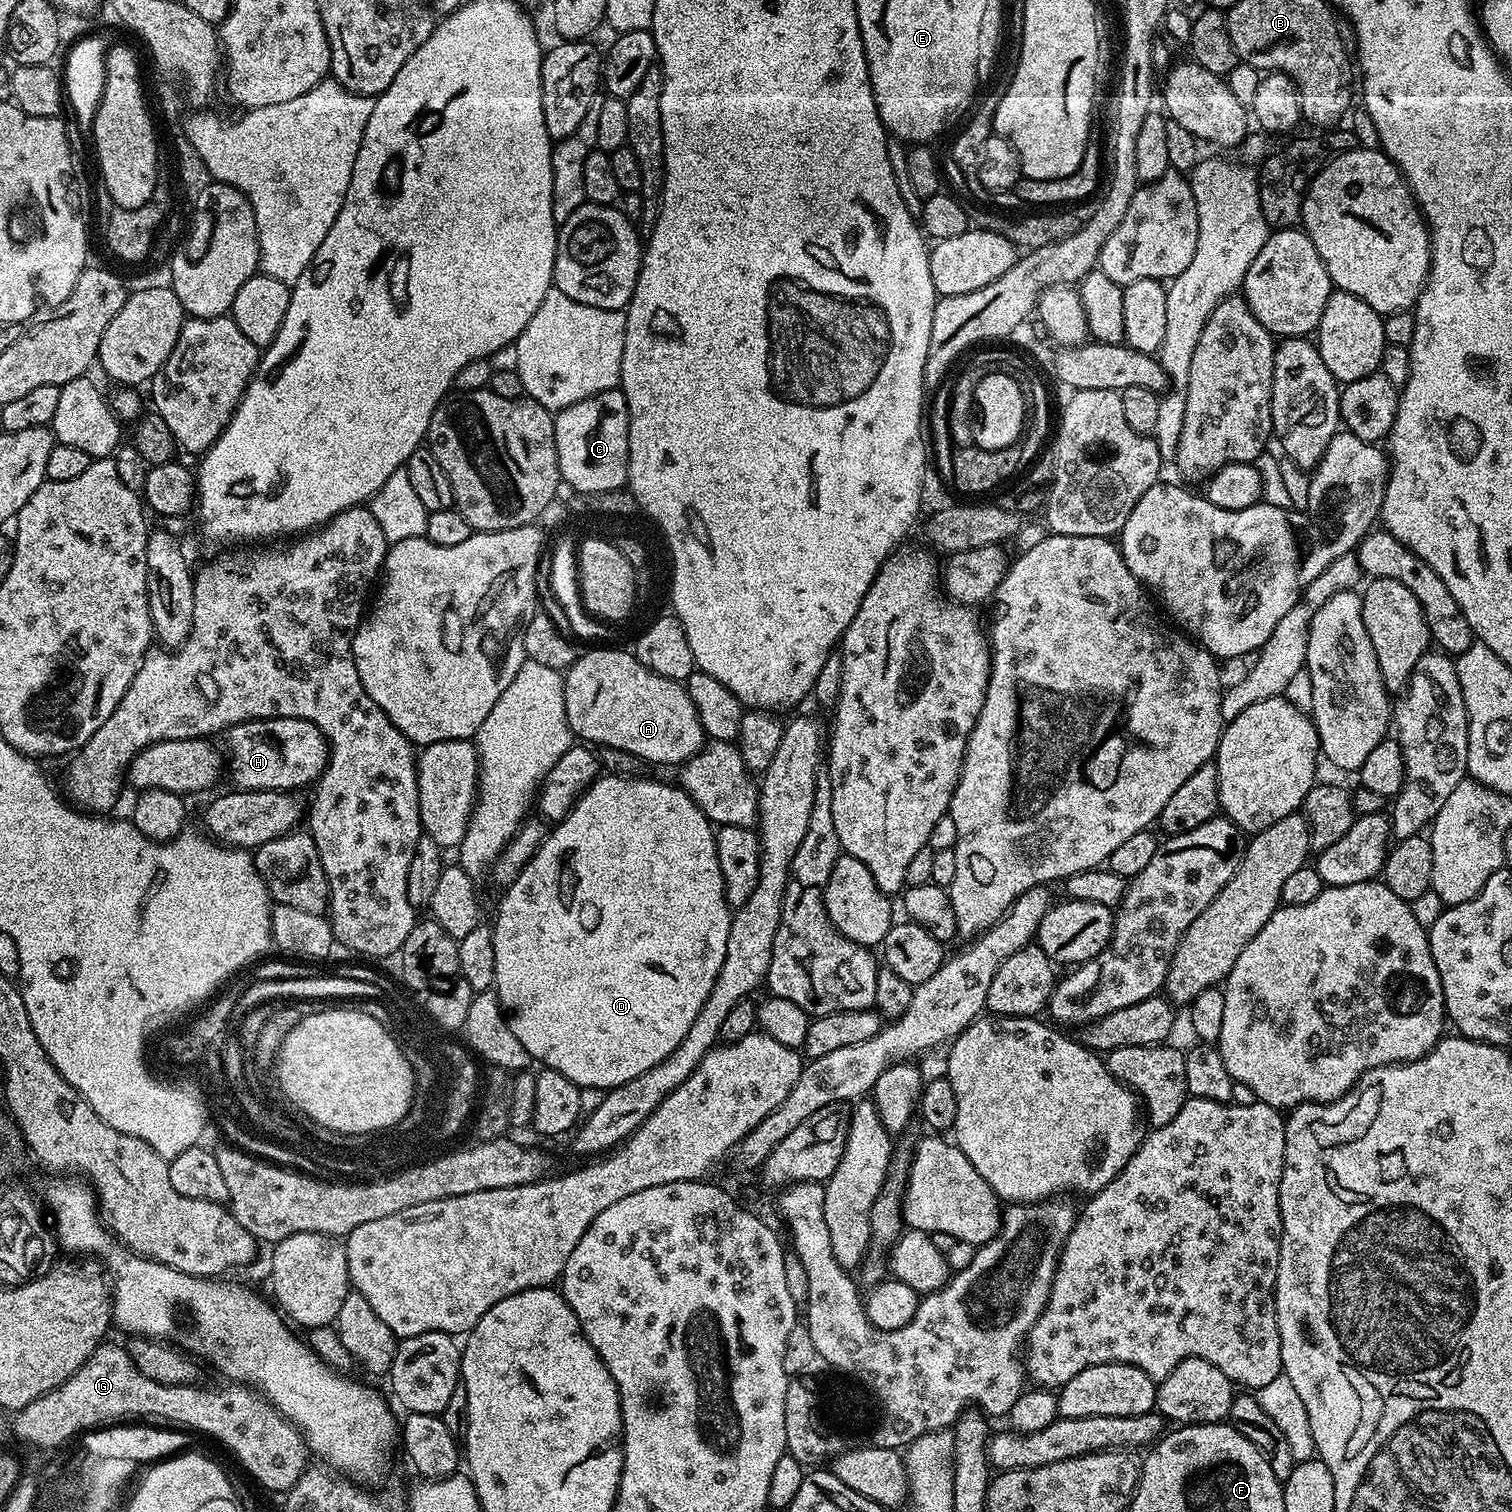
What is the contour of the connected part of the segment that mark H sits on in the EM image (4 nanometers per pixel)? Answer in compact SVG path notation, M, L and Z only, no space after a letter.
M275 716L269 720L247 720L227 729L226 768L232 771L237 789L249 792L292 792L315 785L328 765L328 740L318 726L302 718Z

